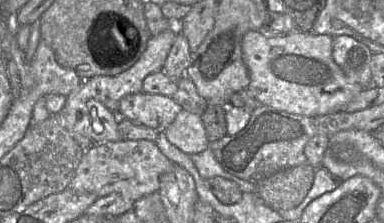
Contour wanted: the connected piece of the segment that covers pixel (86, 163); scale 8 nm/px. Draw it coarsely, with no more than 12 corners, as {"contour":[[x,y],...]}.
{"contour":[[153,141],[96,143],[67,189],[135,202],[174,165]]}

